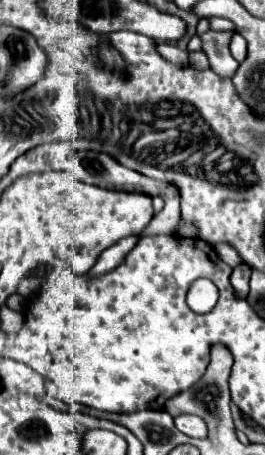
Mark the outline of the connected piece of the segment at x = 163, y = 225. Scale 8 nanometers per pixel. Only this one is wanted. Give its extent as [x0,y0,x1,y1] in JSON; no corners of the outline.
[142,197,180,236]

